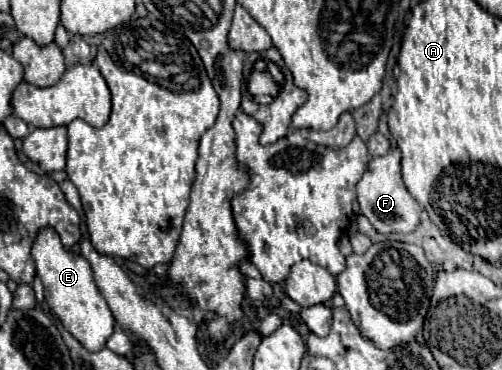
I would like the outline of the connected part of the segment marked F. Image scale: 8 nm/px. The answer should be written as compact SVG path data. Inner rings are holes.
M390 148L388 154L372 158L368 164L368 170L356 184L356 196L360 204L360 214L370 220L370 224L380 232L380 234L408 234L418 226L420 220L420 204L410 196L406 190L402 176L400 176L400 150Z

